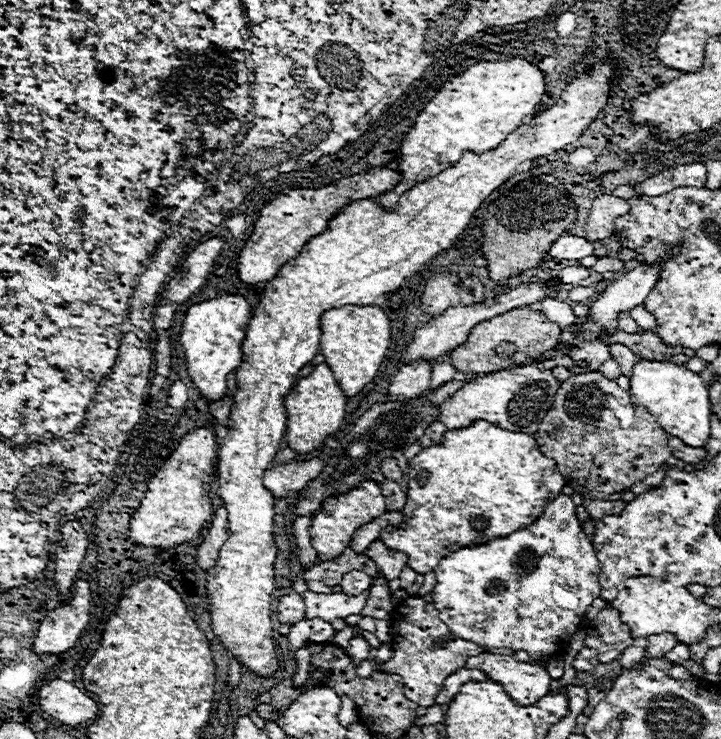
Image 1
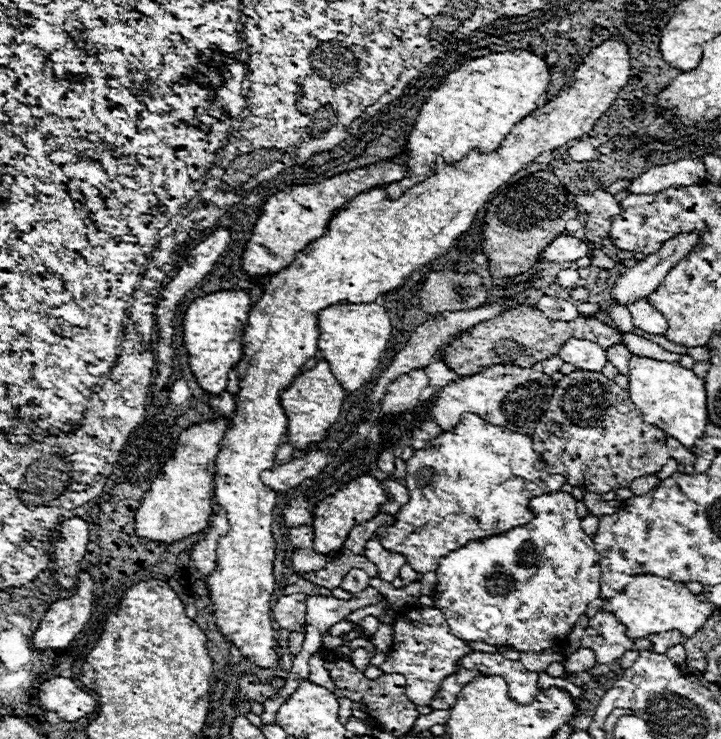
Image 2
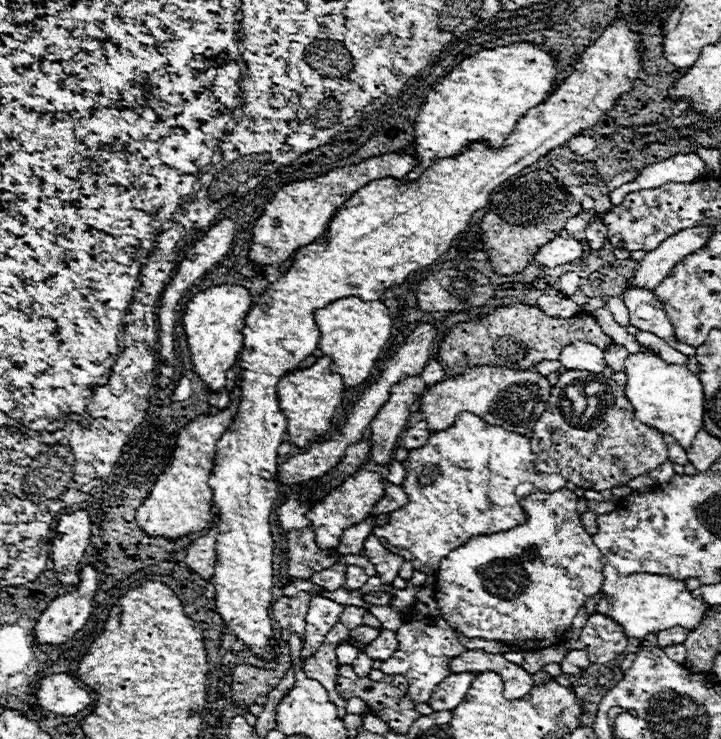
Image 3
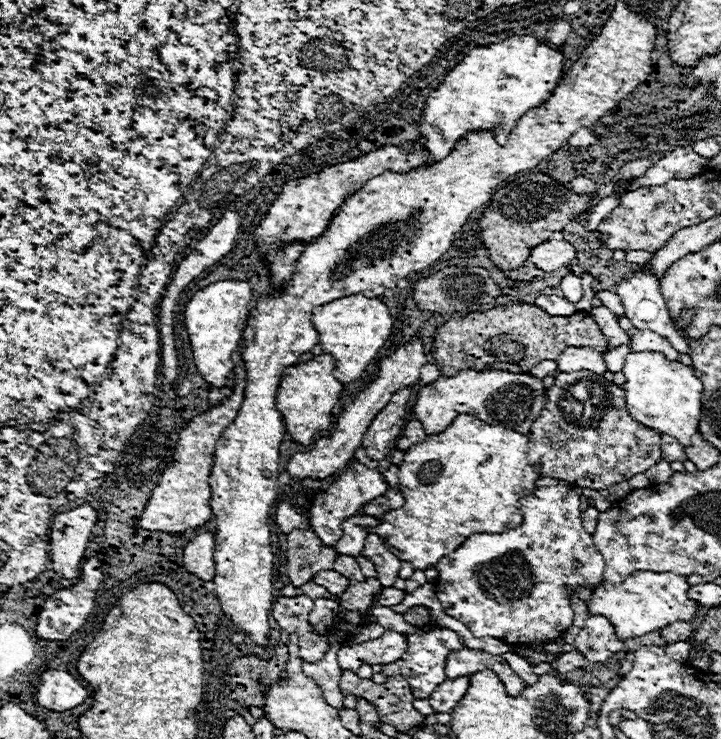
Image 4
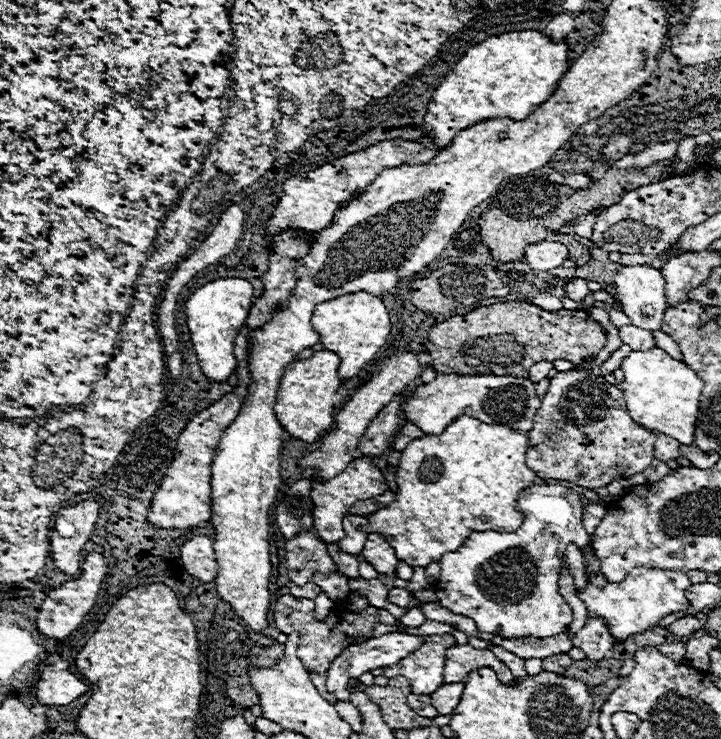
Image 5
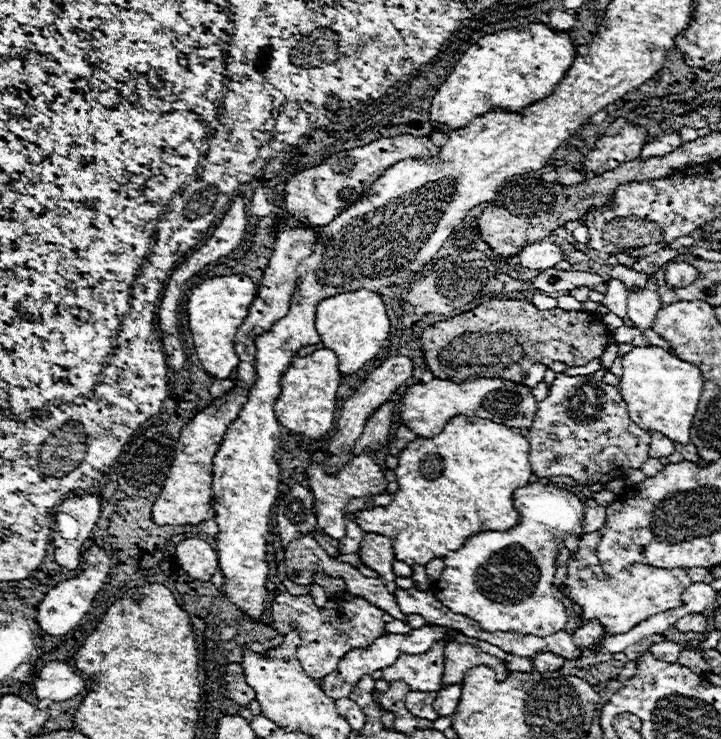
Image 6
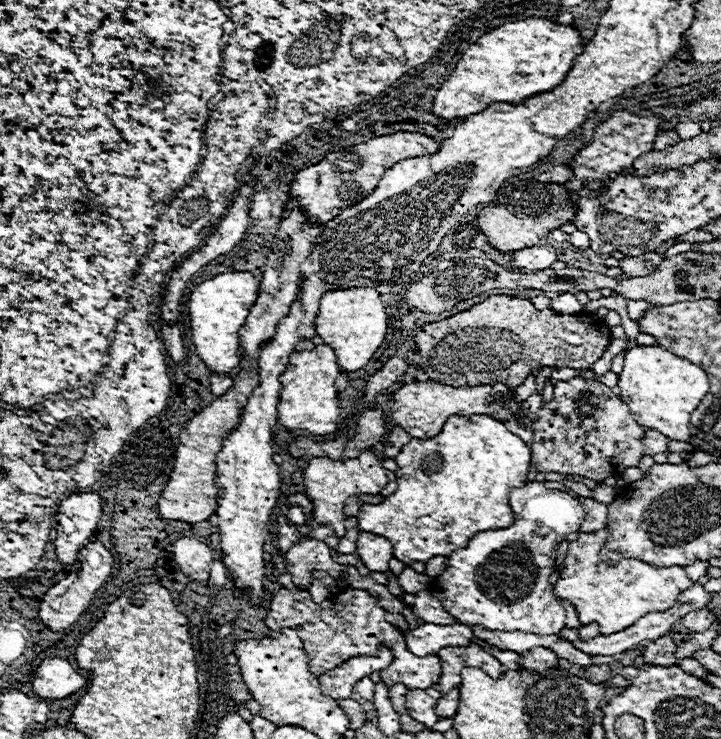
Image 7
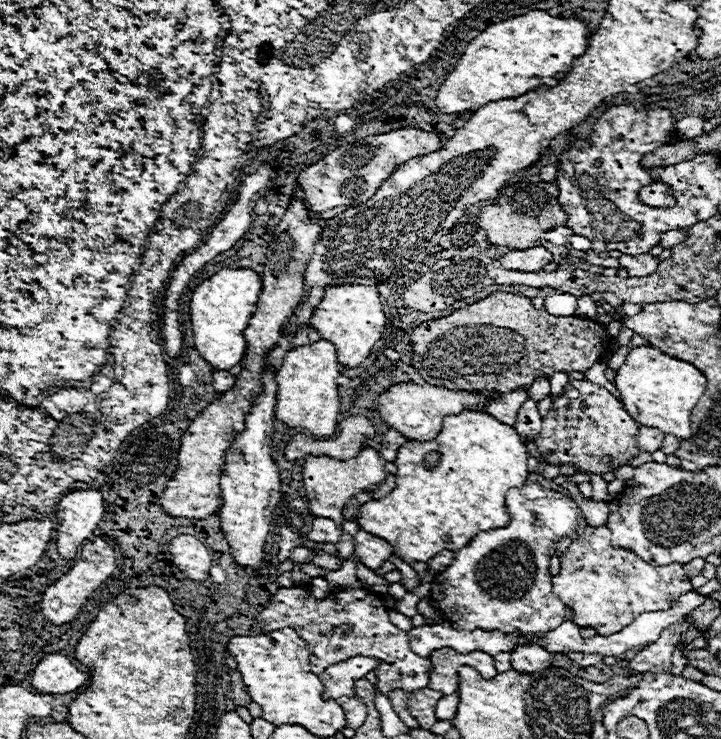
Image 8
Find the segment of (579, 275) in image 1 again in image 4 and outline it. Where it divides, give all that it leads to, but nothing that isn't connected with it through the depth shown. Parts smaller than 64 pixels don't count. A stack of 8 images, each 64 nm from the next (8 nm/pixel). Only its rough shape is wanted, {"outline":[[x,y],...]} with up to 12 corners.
{"outline":[[568,274],[560,290],[570,302],[582,298],[582,278]]}

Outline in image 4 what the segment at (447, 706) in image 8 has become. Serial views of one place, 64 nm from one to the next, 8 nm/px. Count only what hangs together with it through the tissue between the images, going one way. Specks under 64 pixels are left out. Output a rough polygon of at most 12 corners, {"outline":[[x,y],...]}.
{"outline":[[470,676],[446,680],[428,702],[434,712],[452,712],[466,694]]}

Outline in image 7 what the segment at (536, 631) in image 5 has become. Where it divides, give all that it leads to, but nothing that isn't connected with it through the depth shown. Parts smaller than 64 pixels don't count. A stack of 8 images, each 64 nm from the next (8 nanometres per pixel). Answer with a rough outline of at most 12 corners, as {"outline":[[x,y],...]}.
{"outline":[[510,490],[514,524],[448,556],[432,592],[462,624],[556,634],[566,492]]}

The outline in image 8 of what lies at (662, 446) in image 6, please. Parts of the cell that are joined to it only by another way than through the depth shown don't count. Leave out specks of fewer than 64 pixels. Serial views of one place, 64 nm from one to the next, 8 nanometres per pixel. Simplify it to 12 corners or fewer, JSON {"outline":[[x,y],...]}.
{"outline":[[640,426],[638,446],[642,452],[662,448],[664,434],[656,428]]}

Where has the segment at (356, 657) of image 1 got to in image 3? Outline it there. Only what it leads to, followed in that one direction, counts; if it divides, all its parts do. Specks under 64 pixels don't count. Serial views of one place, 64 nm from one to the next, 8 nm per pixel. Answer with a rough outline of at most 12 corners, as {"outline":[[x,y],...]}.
{"outline":[[358,652],[352,668],[358,676],[368,676],[372,660]]}

